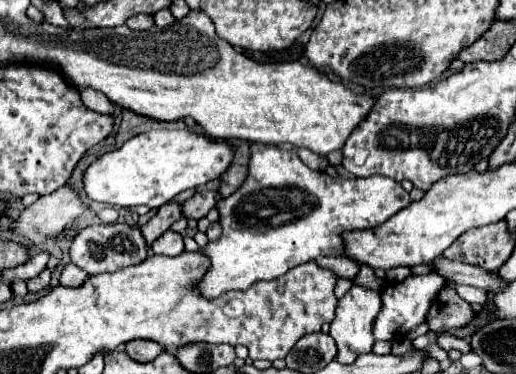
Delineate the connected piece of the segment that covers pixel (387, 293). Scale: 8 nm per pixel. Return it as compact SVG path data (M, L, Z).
M434 273L410 275L400 283L388 283L386 289L380 293L382 295L382 309L380 309L376 323L374 323L374 337L380 341L402 339L410 329L418 327L426 319L430 303L442 287L444 287L444 279L436 277Z

